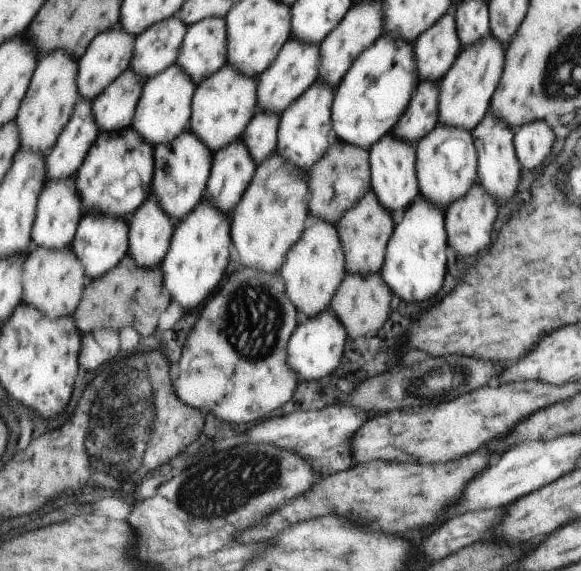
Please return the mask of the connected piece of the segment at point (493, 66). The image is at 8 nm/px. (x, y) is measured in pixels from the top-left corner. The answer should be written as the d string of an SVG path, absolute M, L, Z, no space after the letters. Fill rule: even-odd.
M491 34L471 46L460 48L456 62L449 67L438 79L437 88L440 89L438 98L437 123L449 124L453 128L473 130L489 112L489 103L493 92L500 83L504 72L505 46L499 44ZM449 74L449 76L447 76Z

